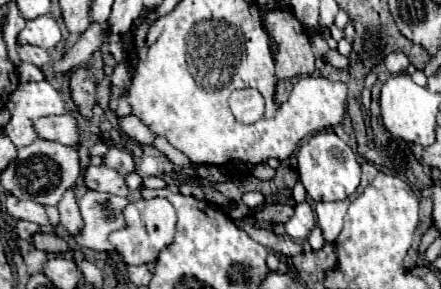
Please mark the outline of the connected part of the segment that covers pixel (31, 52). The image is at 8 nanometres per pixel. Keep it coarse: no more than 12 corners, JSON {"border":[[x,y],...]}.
{"border":[[30,44],[18,46],[22,62],[38,68],[50,62],[48,52]]}

